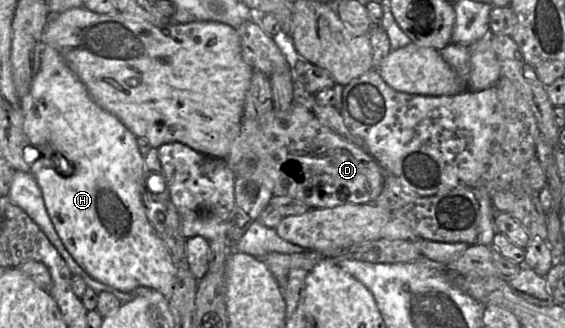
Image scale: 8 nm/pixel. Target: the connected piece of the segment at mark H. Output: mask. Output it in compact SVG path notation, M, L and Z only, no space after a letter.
M43 45L40 55L40 67L37 71L29 93L20 99L23 113L23 129L31 147L39 153L31 165L32 175L41 189L45 207L54 228L75 261L94 279L121 292L129 293L140 286L148 287L169 298L176 283L177 267L164 241L160 238L148 218L143 197L144 156L140 153L137 137L113 114L104 110L89 95L85 85L71 71L57 50Z

